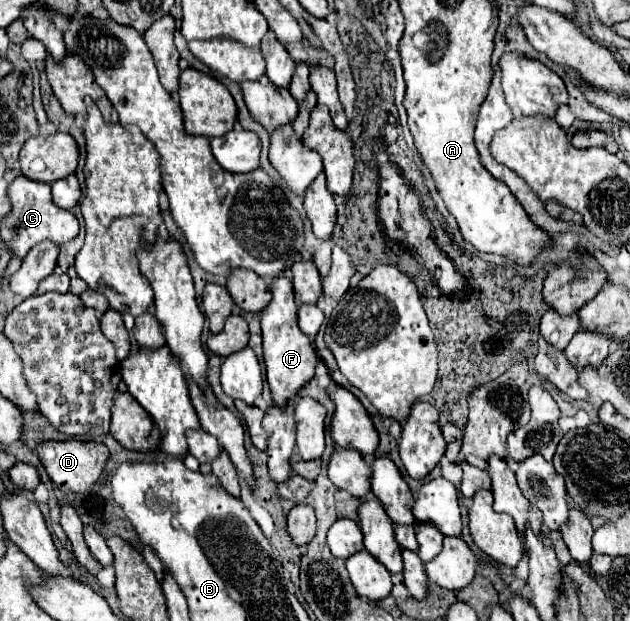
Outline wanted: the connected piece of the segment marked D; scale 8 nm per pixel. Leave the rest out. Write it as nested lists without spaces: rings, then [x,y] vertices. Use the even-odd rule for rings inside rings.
[[[67,440],[67,442],[39,442],[35,448],[45,472],[49,474],[51,482],[61,488],[63,492],[89,492],[91,486],[97,482],[107,458],[109,450],[103,444],[95,442],[81,442],[81,440]]]

